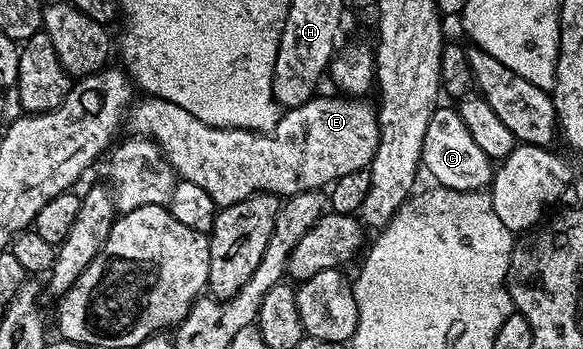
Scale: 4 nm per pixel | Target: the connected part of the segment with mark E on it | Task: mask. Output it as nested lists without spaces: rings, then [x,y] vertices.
[[[317,94],[312,97],[311,100],[307,100],[306,102],[302,102],[299,104],[297,108],[289,108],[287,111],[281,115],[279,122],[270,130],[253,130],[250,128],[215,128],[214,126],[210,126],[206,122],[202,122],[198,118],[194,118],[194,114],[190,114],[190,110],[182,110],[182,106],[178,106],[174,102],[170,102],[169,100],[163,100],[162,98],[158,98],[157,96],[149,96],[145,95],[143,97],[144,100],[137,99],[135,103],[129,107],[126,113],[126,128],[129,128],[129,133],[135,134],[137,136],[145,136],[147,140],[153,140],[155,144],[159,146],[160,149],[164,152],[164,156],[167,157],[174,171],[176,171],[177,177],[179,179],[185,180],[186,182],[194,182],[197,186],[202,186],[202,190],[206,190],[206,194],[210,194],[210,198],[214,198],[214,202],[216,203],[217,209],[225,208],[226,206],[230,206],[234,202],[242,202],[242,198],[250,198],[255,194],[255,192],[271,192],[274,196],[279,196],[281,198],[287,198],[293,196],[294,194],[298,194],[299,192],[311,192],[313,190],[324,190],[331,186],[334,181],[338,178],[342,178],[342,174],[351,174],[353,170],[362,170],[363,168],[368,168],[371,165],[372,159],[374,158],[374,154],[378,150],[378,142],[380,141],[380,118],[378,115],[378,108],[375,103],[367,104],[367,99],[364,98],[353,98],[347,94],[335,94],[336,96],[323,96],[323,94]]]

